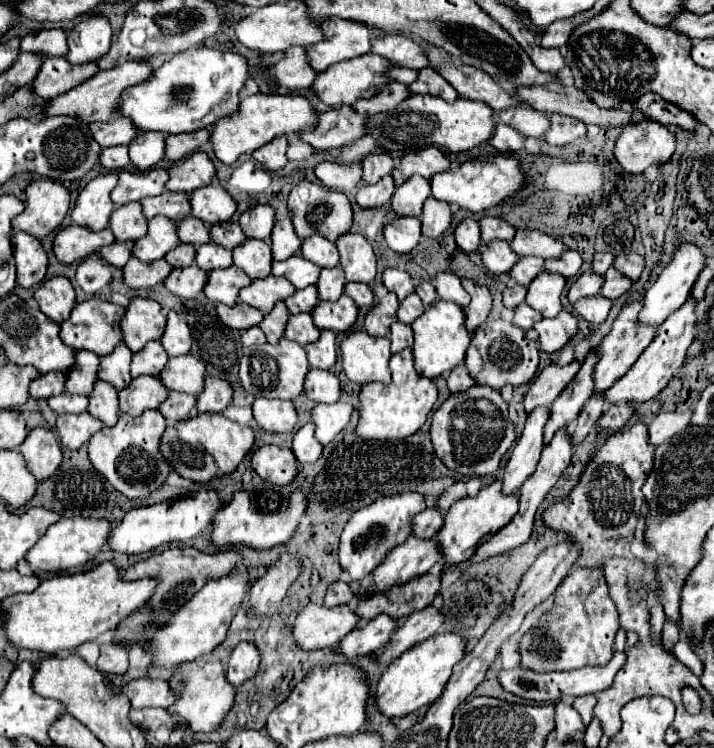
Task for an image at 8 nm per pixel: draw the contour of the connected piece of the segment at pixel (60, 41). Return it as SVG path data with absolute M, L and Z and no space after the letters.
M45 29L21 39L21 53L41 53L47 57L65 55L65 33L61 29Z

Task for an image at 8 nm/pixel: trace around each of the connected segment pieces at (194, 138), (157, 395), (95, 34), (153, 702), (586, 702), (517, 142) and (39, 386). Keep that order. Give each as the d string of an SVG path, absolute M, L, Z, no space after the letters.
M203 129L191 131L191 133L181 133L181 135L169 135L169 137L165 137L165 157L169 161L179 161L185 155L197 151L203 143L207 143Z
M141 375L133 379L129 387L119 391L119 405L123 413L139 417L145 409L159 409L167 395L169 391L159 377Z
M87 17L67 37L67 61L73 65L85 65L101 59L109 53L111 25L105 17Z
M135 679L119 687L119 693L129 697L131 709L143 707L169 707L173 705L173 693L169 691L169 683L163 679Z
M585 695L585 697L575 697L573 699L573 707L579 711L579 715L581 715L581 719L583 719L585 725L589 725L591 719L593 719L593 707L595 707L595 703L597 703L595 695Z
M497 123L495 131L491 135L491 139L487 141L497 153L517 153L519 149L523 149L525 137L517 135L517 131L513 131L511 127L505 127L505 123Z
M47 373L47 375L41 375L39 379L35 379L33 385L29 385L29 393L33 399L49 399L53 395L59 395L63 393L65 389L65 373Z

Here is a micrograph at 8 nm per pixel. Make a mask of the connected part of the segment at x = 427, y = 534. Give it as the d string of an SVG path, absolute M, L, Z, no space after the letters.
M437 507L417 513L411 519L411 535L419 539L433 539L437 533L437 527L441 527L443 523L443 517L445 515Z

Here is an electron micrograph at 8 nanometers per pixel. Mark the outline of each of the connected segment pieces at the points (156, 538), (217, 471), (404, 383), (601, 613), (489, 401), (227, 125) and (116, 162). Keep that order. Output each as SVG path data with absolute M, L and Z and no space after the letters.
M197 491L195 495L177 499L173 503L157 503L131 509L109 533L107 545L117 553L137 555L175 541L189 541L209 527L209 519L217 513L217 507L223 507L223 503L225 503L223 497L215 491Z
M197 413L187 423L167 427L161 439L161 453L165 459L169 459L169 463L173 463L173 469L181 477L193 479L197 483L209 483L215 477L233 473L253 445L255 433L251 427L243 427L221 413Z
M401 351L401 353L393 355L391 357L391 371L393 371L391 385L369 383L369 385L361 387L359 425L355 429L355 433L361 439L375 439L375 441L405 439L423 427L429 411L433 409L433 405L437 401L435 381L417 375L417 371L413 369L413 353L411 351Z
M575 567L555 593L551 609L541 615L539 623L551 623L547 627L533 629L521 643L521 667L533 667L533 671L569 671L585 665L607 665L613 657L615 633L619 631L617 607L609 595L605 575L587 567Z
M473 385L469 391L451 395L435 413L431 423L431 441L435 447L437 457L455 473L461 475L473 475L473 477L485 477L493 475L499 469L501 459L507 455L509 447L515 443L515 427L509 421L507 415L507 403L501 399L501 393L487 385Z
M255 93L241 101L239 111L227 117L217 119L209 129L209 141L213 143L215 157L233 165L241 155L251 155L257 147L269 143L277 135L287 135L311 127L317 121L317 113L313 111L309 99L299 95L277 95L277 93Z
M109 147L109 149L101 151L99 163L105 169L125 169L129 165L129 155L127 155L125 147Z

